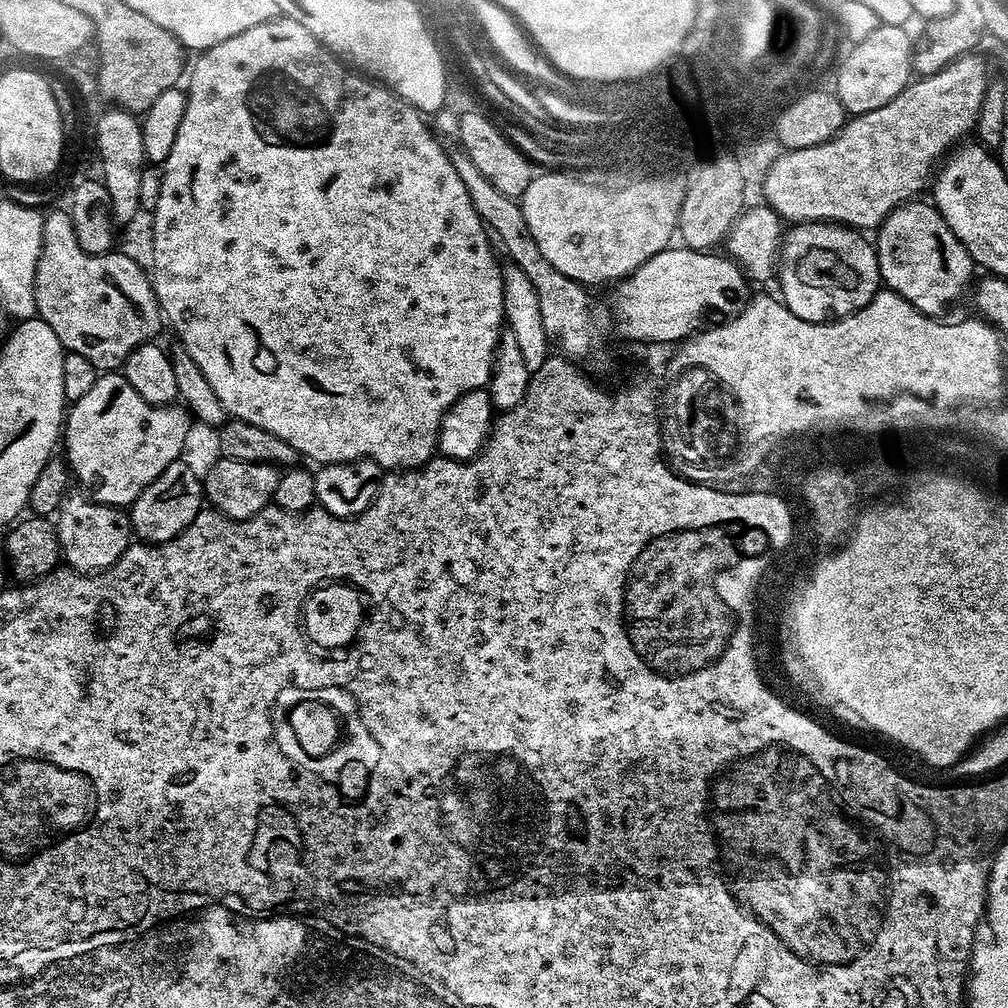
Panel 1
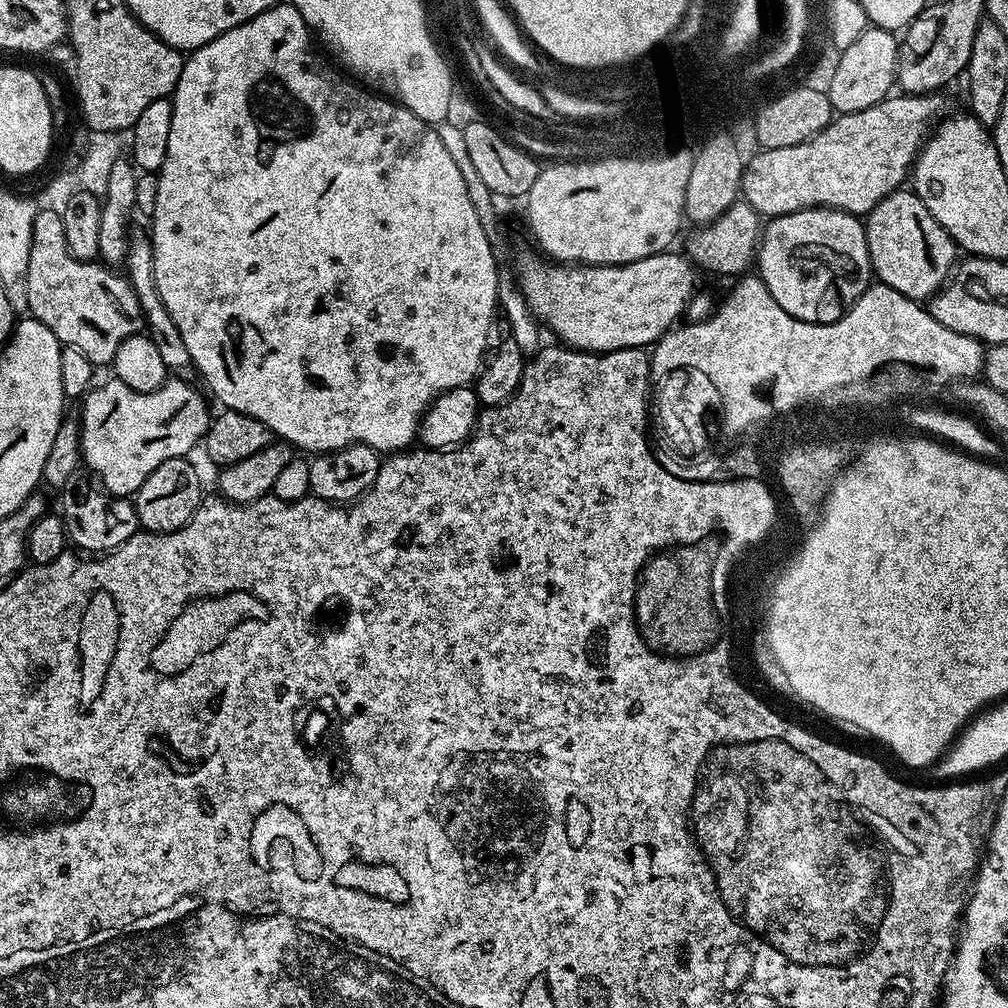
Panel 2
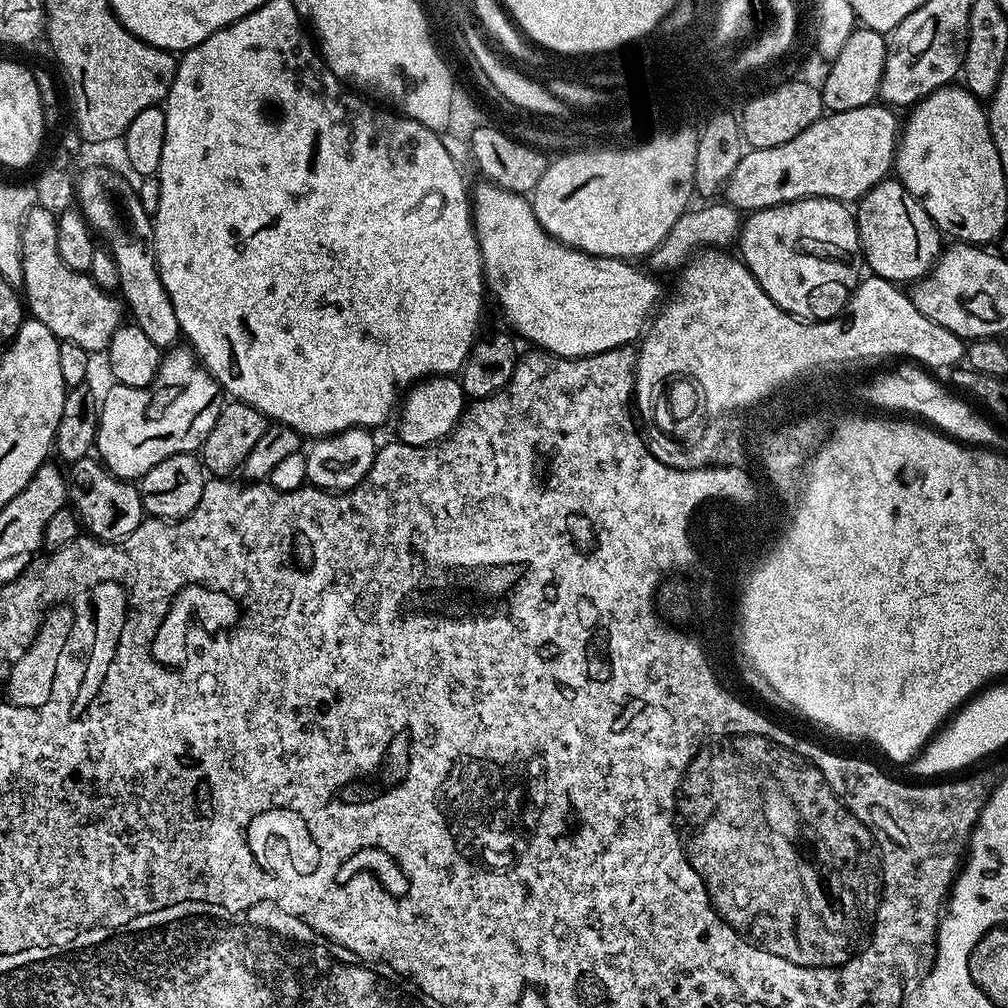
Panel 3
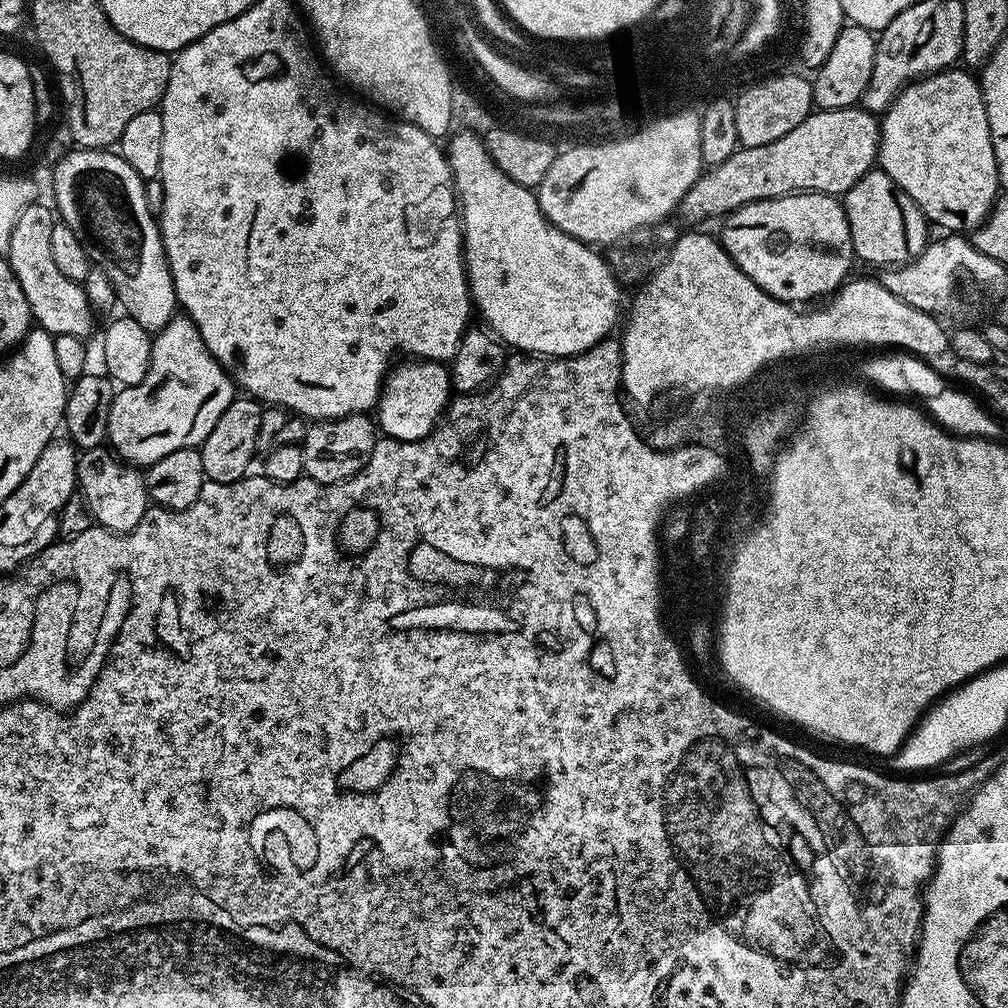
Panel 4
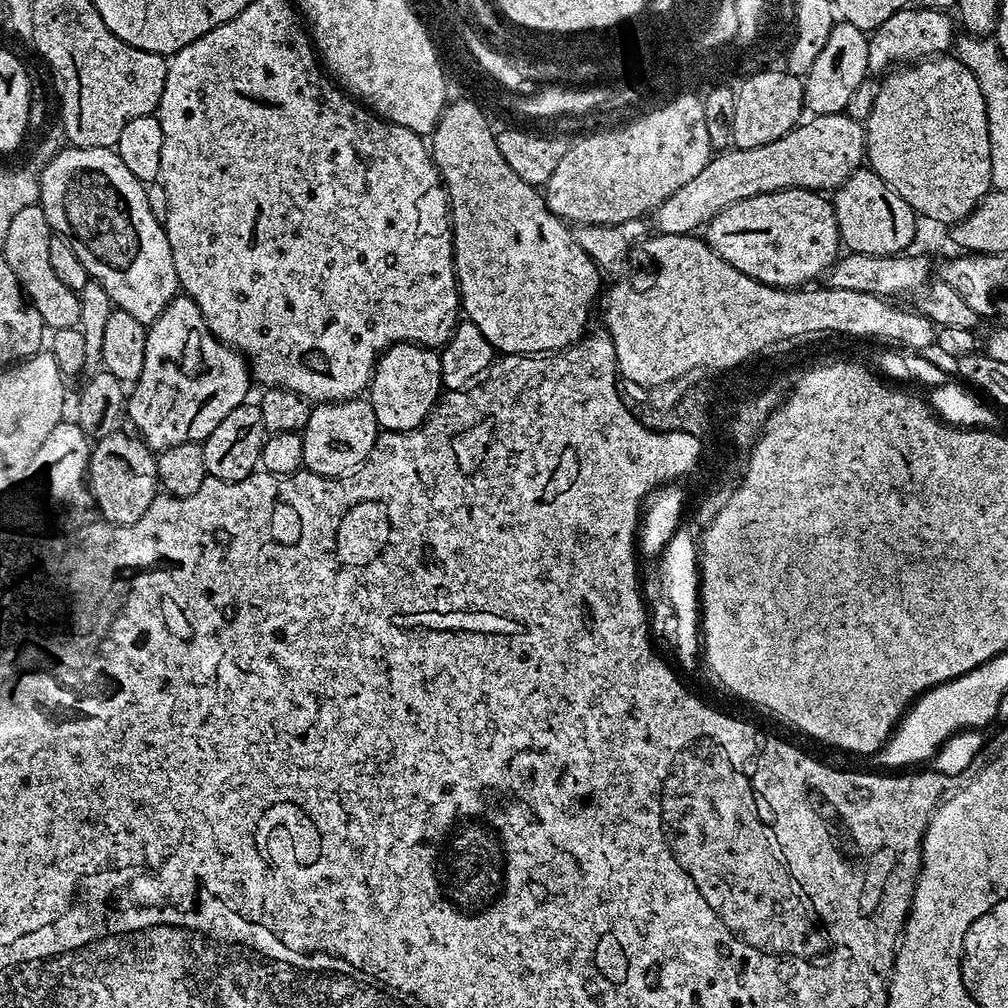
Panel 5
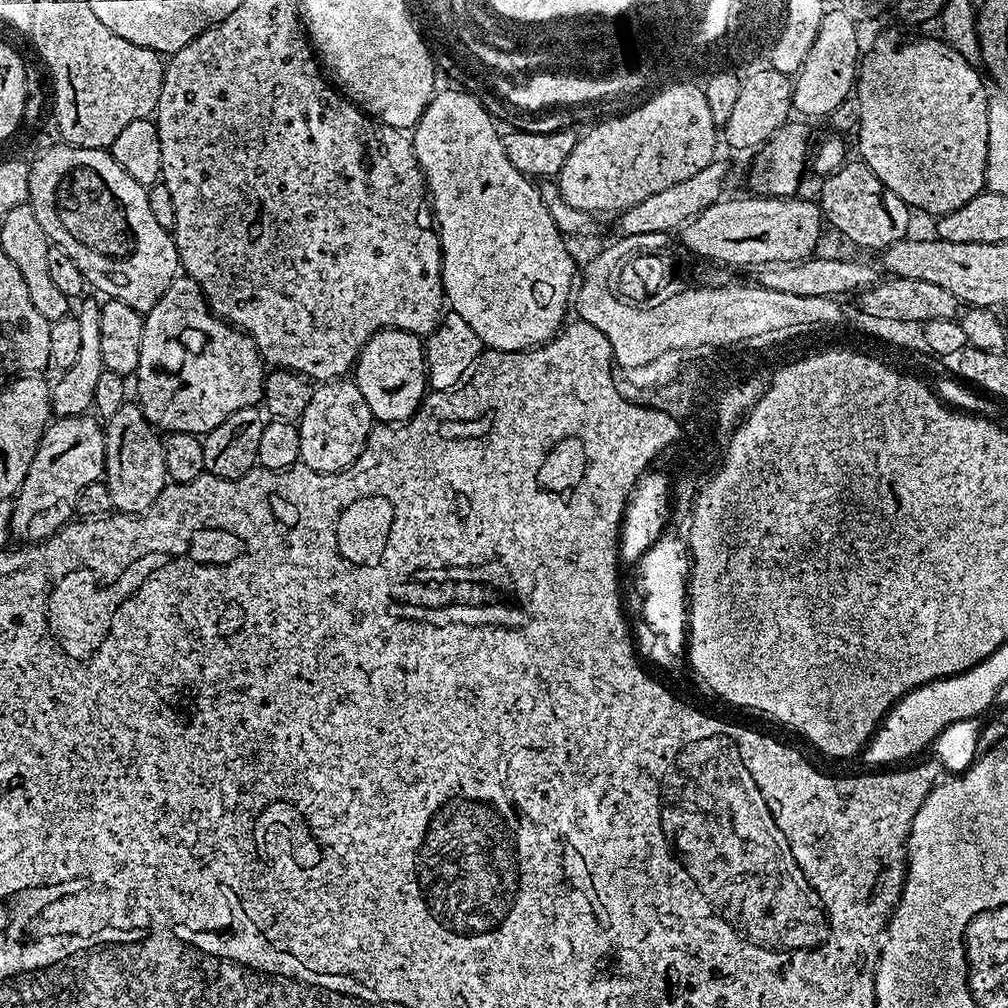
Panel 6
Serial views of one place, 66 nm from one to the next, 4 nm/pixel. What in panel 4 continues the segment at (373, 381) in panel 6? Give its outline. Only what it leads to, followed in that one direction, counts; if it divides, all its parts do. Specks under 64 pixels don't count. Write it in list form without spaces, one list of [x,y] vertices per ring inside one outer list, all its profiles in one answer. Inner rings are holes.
[[[408,358],[403,362],[405,364],[397,363],[384,377],[374,420],[387,439],[414,442],[436,429],[453,399],[454,389],[449,369],[441,361]]]

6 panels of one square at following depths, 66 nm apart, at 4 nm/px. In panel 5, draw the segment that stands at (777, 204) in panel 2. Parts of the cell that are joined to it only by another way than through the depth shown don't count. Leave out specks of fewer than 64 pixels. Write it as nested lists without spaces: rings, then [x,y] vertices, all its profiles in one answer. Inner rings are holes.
[[[844,112],[813,115],[791,128],[781,140],[753,148],[729,147],[713,155],[690,182],[678,186],[651,213],[657,233],[682,234],[703,229],[726,206],[767,192],[784,188],[834,190],[866,160],[866,128]],[[805,123],[805,124],[804,124]],[[697,228],[697,229],[696,229]]]

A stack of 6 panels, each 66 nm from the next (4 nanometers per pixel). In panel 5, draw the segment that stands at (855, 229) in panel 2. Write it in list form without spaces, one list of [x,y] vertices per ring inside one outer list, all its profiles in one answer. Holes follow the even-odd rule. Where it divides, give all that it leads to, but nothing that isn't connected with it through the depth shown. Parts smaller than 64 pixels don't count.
[[[784,188],[781,192],[767,192],[766,194],[758,194],[757,196],[751,196],[745,200],[734,202],[733,204],[726,206],[721,212],[717,213],[716,216],[713,216],[712,219],[707,222],[706,227],[703,229],[702,236],[723,260],[730,262],[730,266],[734,266],[742,274],[754,278],[759,284],[768,284],[771,288],[786,288],[789,290],[796,290],[801,286],[807,285],[809,282],[812,282],[807,282],[807,280],[812,280],[815,276],[816,279],[823,277],[824,273],[828,271],[828,267],[837,260],[838,253],[842,248],[840,231],[836,225],[836,211],[832,208],[829,197],[810,188]]]

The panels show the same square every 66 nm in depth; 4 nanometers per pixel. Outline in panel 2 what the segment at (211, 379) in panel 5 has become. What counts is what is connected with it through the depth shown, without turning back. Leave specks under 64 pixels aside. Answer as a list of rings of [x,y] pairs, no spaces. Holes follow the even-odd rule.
[[[169,378],[164,385],[153,392],[139,392],[126,386],[121,380],[109,379],[109,384],[93,387],[83,397],[84,413],[78,416],[80,425],[80,451],[83,463],[94,475],[105,492],[111,496],[131,497],[162,466],[162,462],[170,462],[170,458],[187,457],[192,447],[203,441],[210,423],[208,404],[204,401],[205,393],[188,384],[184,378]]]

